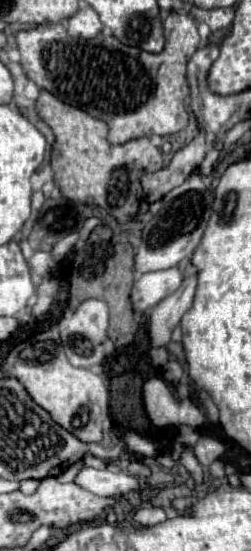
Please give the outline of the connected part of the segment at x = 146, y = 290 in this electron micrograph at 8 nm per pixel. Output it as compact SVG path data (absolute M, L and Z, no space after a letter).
M178 267L144 273L132 287L130 299L134 313L138 315L148 313L166 295L172 295L180 287L180 283L182 283L182 273L178 271Z

